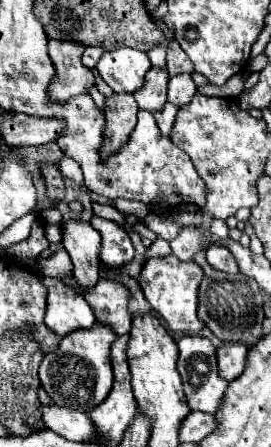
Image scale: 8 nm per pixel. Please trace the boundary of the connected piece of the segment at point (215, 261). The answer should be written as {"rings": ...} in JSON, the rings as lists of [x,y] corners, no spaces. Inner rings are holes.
{"rings":[[[211,245],[207,249],[207,261],[213,269],[219,269],[219,271],[225,271],[225,273],[237,273],[239,267],[235,263],[235,257],[225,249],[225,247],[217,247],[217,245]]]}

